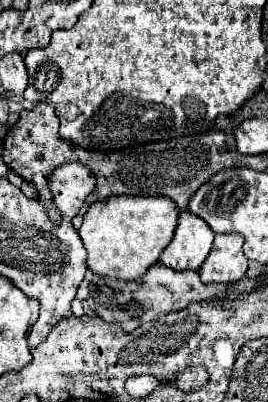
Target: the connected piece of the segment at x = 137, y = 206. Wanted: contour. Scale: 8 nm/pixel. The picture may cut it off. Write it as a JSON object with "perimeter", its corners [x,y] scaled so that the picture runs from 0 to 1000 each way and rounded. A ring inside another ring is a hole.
{"perimeter":[[[410,488],[396,502],[351,502],[291,572],[328,622],[328,672],[433,697],[515,697],[634,607],[664,537],[657,502],[619,488]]]}

